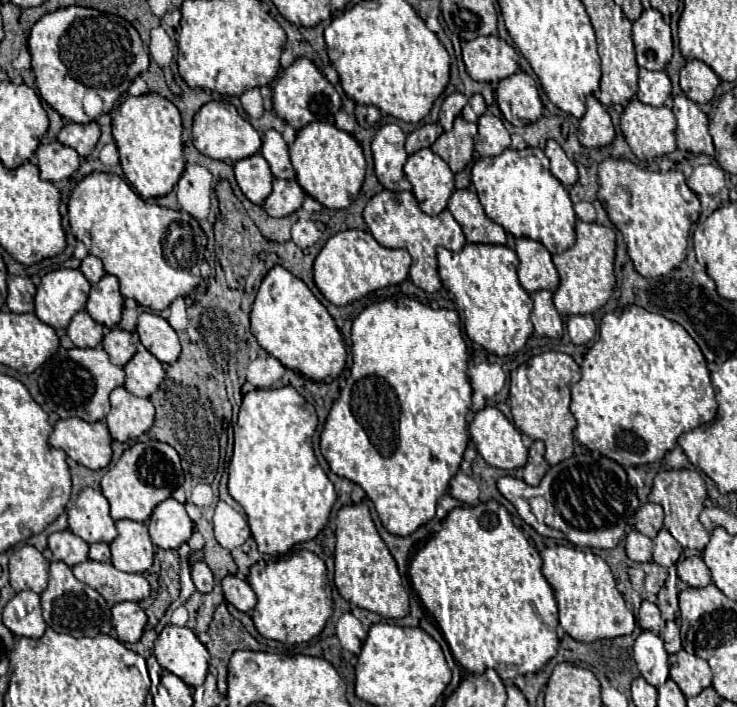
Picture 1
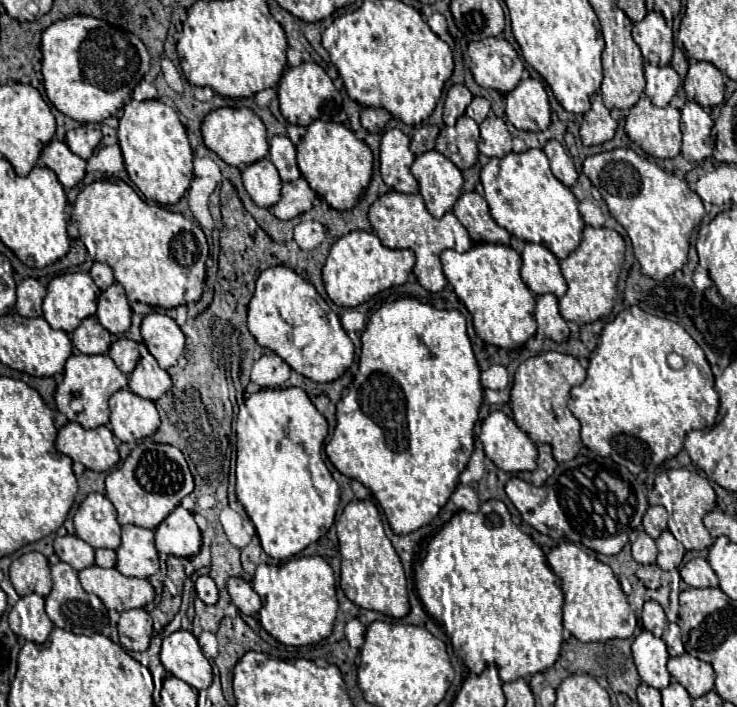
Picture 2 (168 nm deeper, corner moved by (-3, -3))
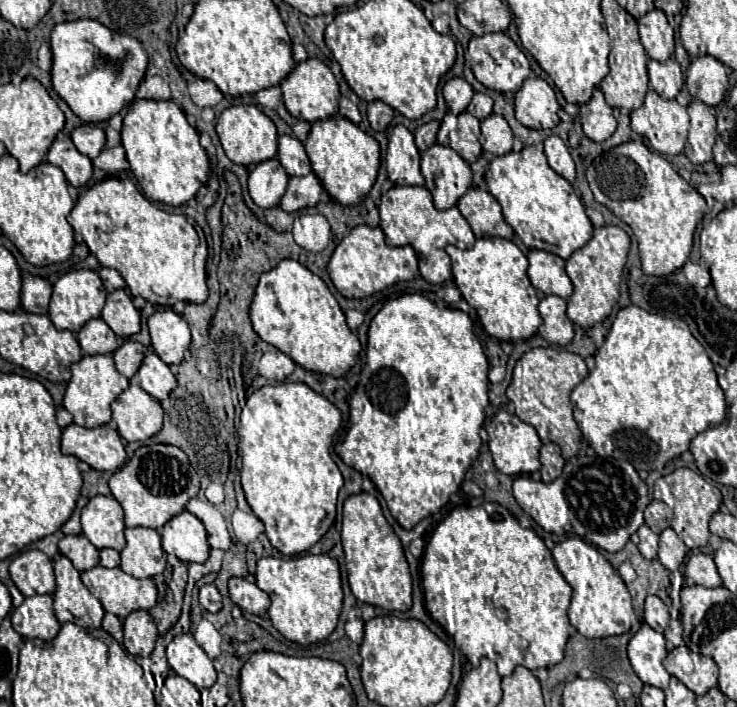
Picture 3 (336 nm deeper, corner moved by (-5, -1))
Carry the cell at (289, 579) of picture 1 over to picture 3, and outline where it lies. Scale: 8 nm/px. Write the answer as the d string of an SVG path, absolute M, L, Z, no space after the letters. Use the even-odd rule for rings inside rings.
M302 555L290 559L264 557L258 561L256 585L268 593L270 607L268 617L276 631L280 631L288 641L310 645L326 639L338 623L342 609L342 581L338 561L328 555Z

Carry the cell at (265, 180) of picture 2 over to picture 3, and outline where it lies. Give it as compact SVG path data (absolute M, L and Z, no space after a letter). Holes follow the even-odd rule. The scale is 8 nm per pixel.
M268 159L258 163L248 177L248 191L258 207L274 207L280 203L286 191L288 175L278 159Z

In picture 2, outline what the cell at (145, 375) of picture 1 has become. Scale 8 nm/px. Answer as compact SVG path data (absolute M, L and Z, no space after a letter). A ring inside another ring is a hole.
M148 349L140 351L140 355L142 355L142 359L138 361L136 369L128 377L130 379L130 391L144 397L144 399L158 401L172 387L170 375L164 369L160 369L160 365L148 353Z

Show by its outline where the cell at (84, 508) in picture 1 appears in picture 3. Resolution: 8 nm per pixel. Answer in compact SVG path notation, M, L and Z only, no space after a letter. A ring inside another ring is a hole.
M96 495L82 509L82 533L98 549L112 547L120 551L124 539L124 511L114 497Z

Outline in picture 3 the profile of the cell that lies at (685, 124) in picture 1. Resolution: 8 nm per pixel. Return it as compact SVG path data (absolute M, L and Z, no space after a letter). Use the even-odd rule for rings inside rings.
M698 99L690 101L688 115L690 115L690 133L682 153L692 163L712 161L712 147L716 141L716 117L712 115L710 107Z

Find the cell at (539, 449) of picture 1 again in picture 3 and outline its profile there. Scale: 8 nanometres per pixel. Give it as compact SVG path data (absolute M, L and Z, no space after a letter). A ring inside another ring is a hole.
M544 443L540 449L540 463L542 463L542 481L554 481L554 477L558 477L558 473L562 473L564 467L564 459L560 455L558 445L554 443Z

